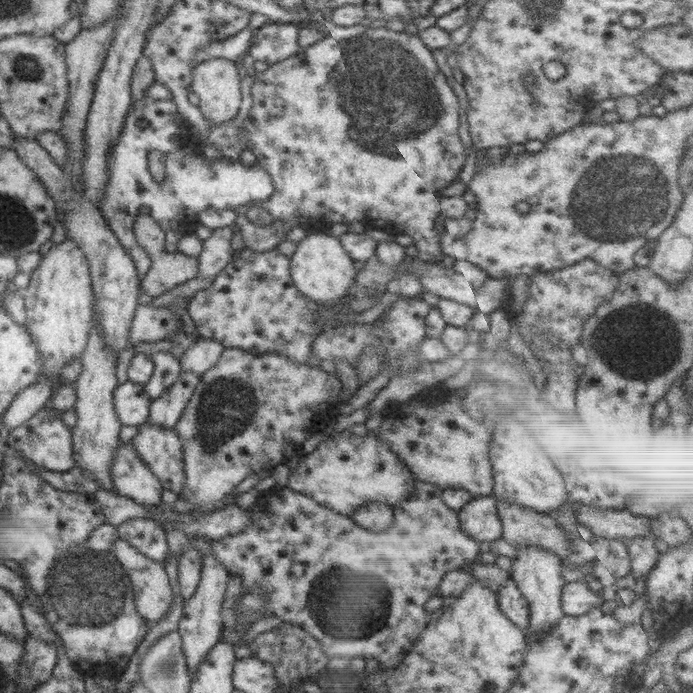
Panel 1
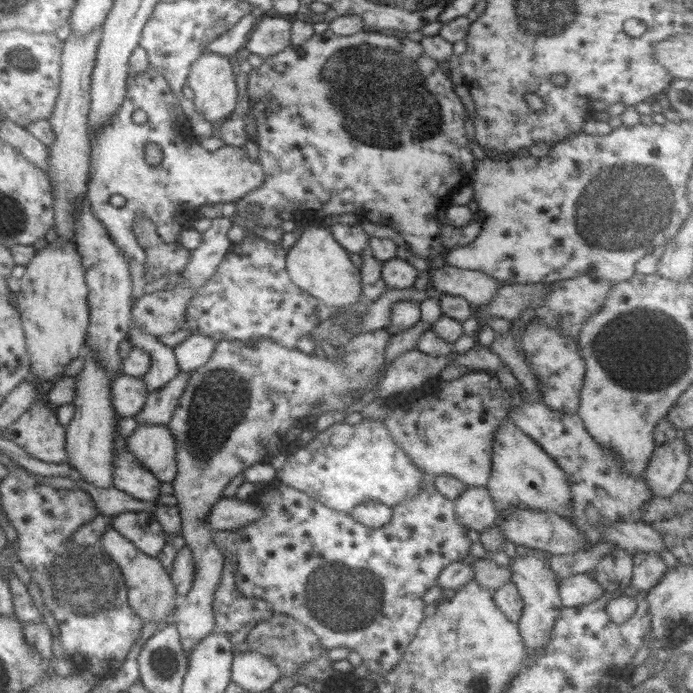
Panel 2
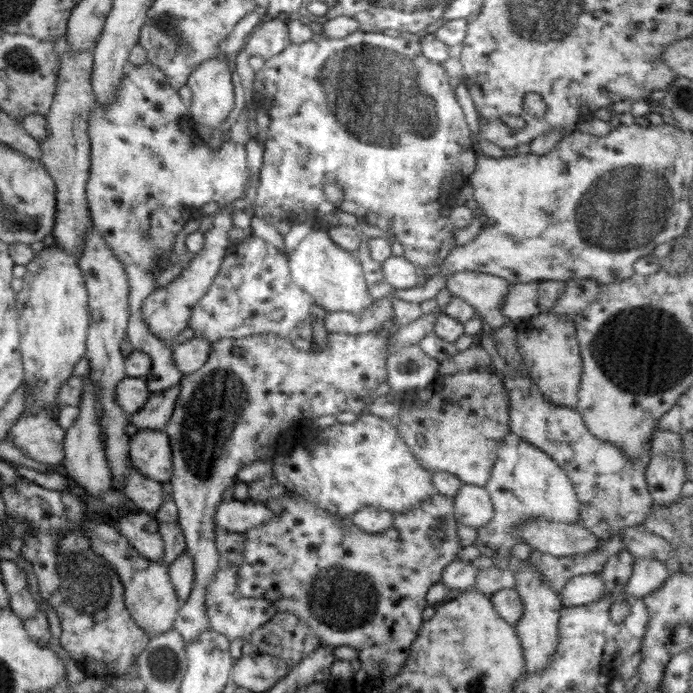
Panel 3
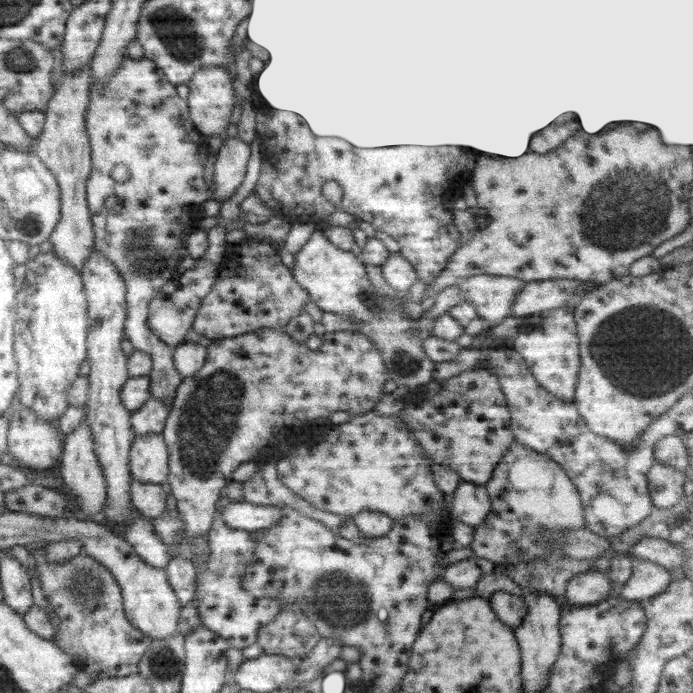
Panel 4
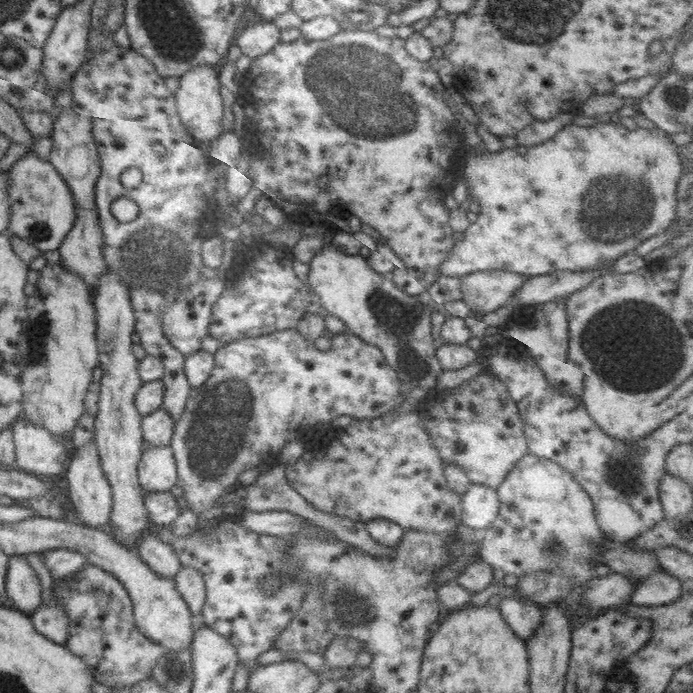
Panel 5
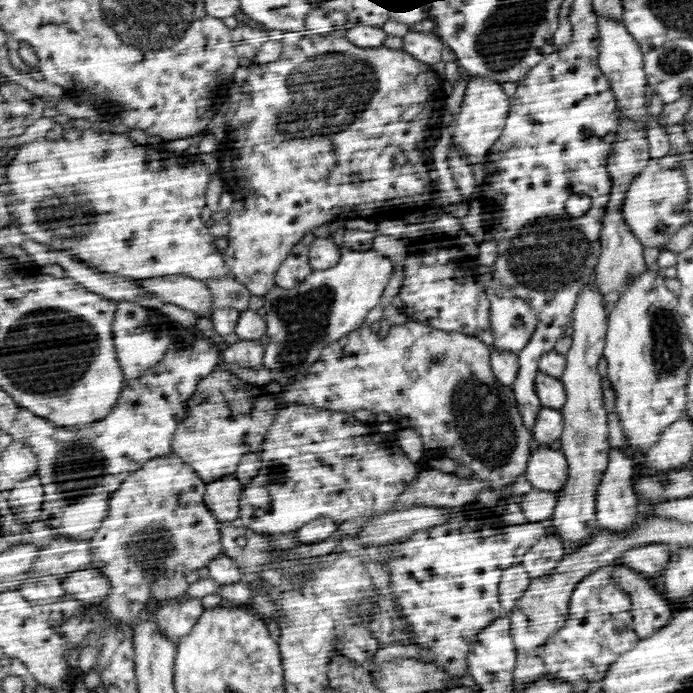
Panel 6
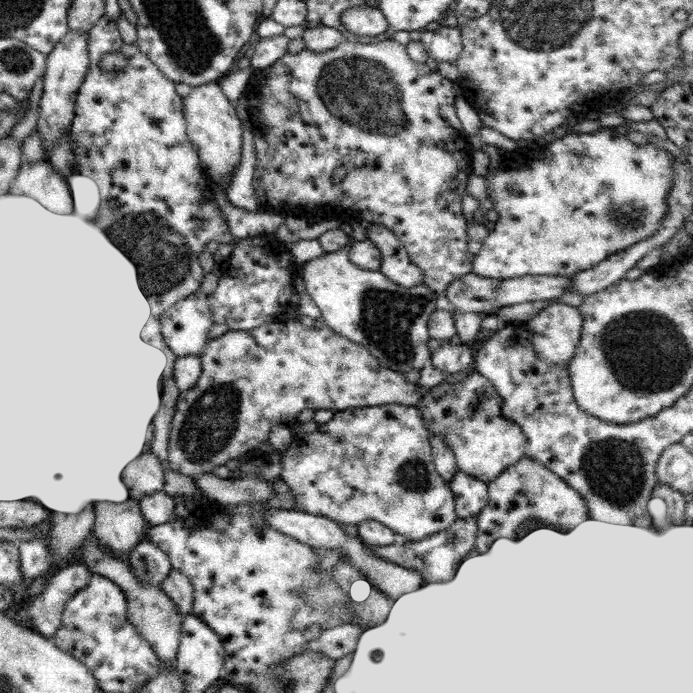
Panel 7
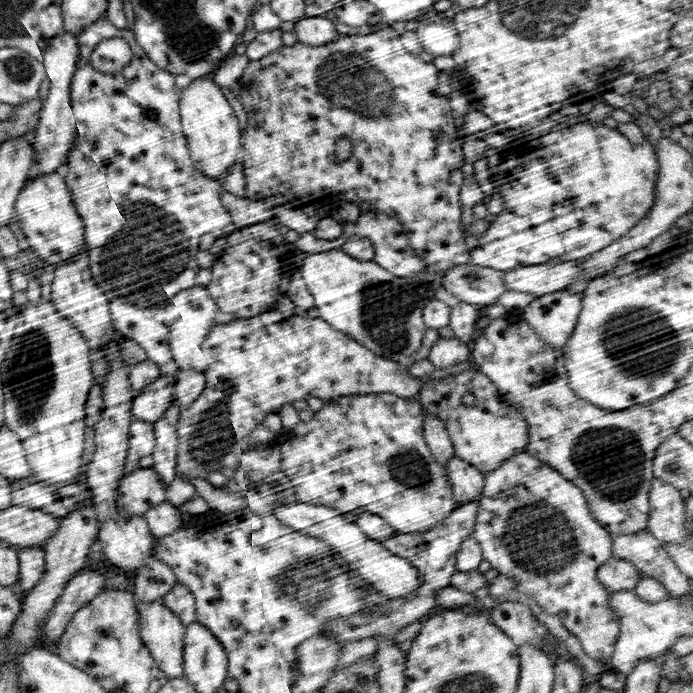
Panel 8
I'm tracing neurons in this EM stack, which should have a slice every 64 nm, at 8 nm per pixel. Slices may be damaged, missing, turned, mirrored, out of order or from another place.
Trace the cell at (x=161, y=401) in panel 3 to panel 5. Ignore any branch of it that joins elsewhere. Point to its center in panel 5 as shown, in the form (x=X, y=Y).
(x=157, y=429)

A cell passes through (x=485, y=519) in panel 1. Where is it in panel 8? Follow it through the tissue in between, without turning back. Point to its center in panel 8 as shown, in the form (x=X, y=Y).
(x=466, y=484)

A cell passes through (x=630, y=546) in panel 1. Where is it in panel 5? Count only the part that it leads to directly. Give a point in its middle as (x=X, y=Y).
(x=659, y=589)

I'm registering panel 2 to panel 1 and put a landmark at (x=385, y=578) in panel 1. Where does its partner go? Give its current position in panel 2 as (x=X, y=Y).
(x=381, y=570)

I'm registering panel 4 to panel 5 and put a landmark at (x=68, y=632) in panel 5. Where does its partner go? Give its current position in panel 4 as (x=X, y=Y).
(x=58, y=627)

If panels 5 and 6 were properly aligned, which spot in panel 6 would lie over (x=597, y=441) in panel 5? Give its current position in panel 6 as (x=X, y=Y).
(x=105, y=436)

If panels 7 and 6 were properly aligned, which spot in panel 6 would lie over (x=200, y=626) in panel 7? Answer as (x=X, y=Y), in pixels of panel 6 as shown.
(x=492, y=626)

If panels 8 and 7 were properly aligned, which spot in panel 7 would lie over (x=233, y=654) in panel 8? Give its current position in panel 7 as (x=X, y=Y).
(x=229, y=644)

